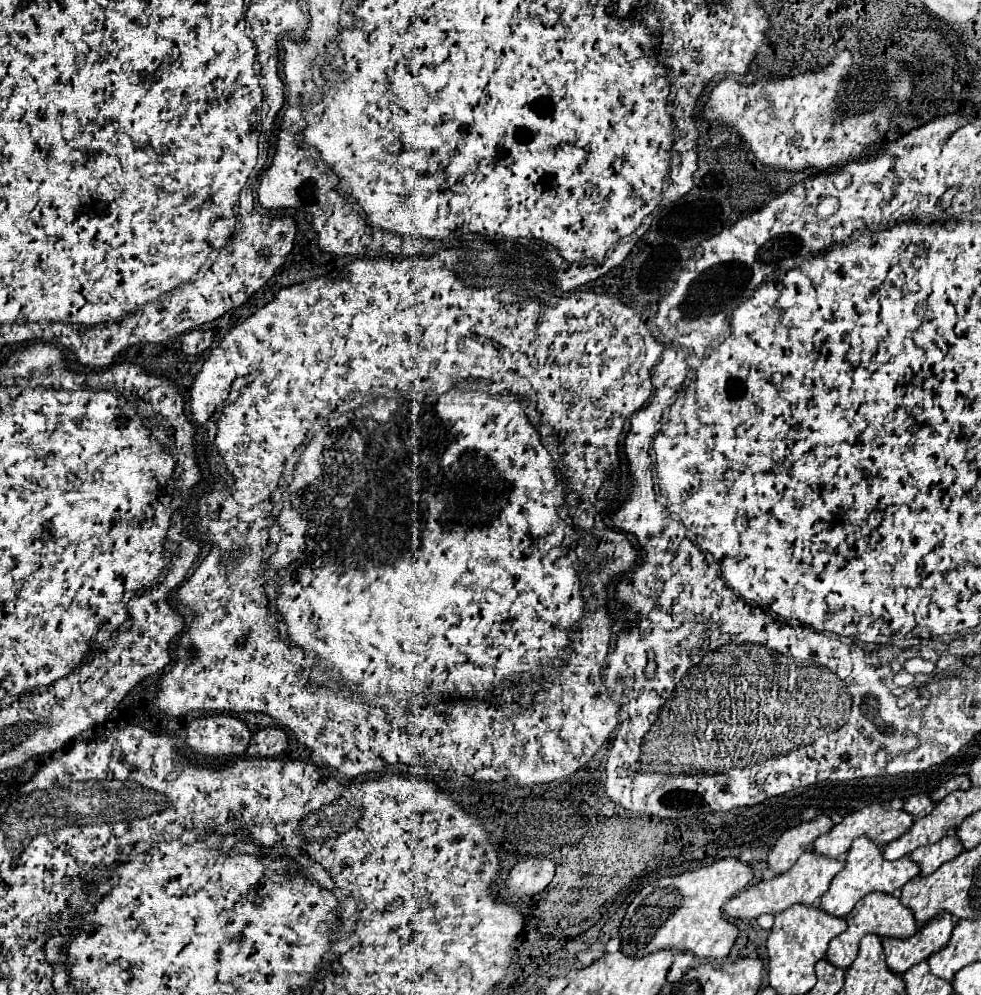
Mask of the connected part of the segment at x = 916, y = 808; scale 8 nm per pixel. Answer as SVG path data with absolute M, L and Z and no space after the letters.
M927 793L913 795L913 797L909 797L909 799L905 801L905 805L903 805L903 809L905 809L907 813L915 815L915 817L923 817L923 815L927 815L933 807L935 807L935 801L933 801L931 795L927 795Z

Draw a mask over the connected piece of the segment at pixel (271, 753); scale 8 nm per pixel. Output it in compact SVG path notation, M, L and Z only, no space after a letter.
M267 727L251 737L247 747L249 757L277 757L287 747L287 735L277 727Z

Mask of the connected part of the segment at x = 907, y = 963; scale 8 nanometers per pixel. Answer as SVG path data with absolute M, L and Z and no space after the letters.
M941 913L909 939L883 939L889 969L897 975L903 975L915 963L925 961L929 955L945 947L951 937L951 931L953 917L949 913Z

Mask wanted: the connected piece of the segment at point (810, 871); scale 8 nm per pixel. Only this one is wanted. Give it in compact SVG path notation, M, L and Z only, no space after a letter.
M805 851L789 871L785 871L781 875L775 875L773 879L759 881L751 887L743 889L739 895L735 895L733 899L729 899L723 905L723 911L733 919L735 917L753 919L753 917L759 917L761 913L781 913L787 907L791 907L793 903L815 905L821 899L821 895L829 889L831 879L845 867L845 861L823 859L823 857L825 855L817 855L815 851Z

